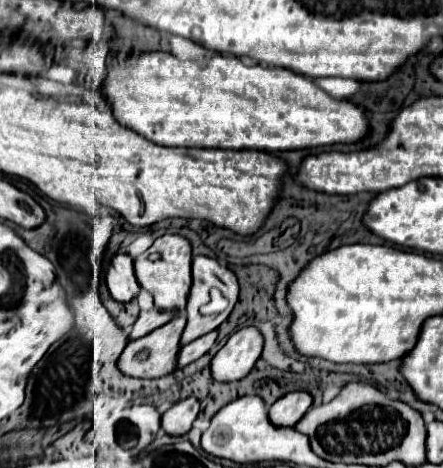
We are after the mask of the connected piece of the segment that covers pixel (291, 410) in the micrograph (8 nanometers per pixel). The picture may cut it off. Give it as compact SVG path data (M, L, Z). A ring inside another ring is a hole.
M290 391L270 407L270 419L278 427L294 427L312 405L312 395L306 391Z

